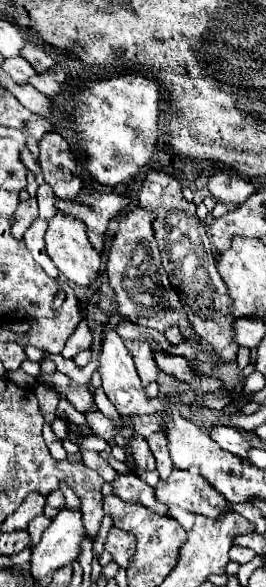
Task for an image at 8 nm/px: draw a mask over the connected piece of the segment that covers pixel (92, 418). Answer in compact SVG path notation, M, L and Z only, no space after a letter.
M88 412L86 424L90 428L90 436L98 436L98 438L104 438L106 442L112 442L116 428L114 428L112 420L108 420L102 412Z

